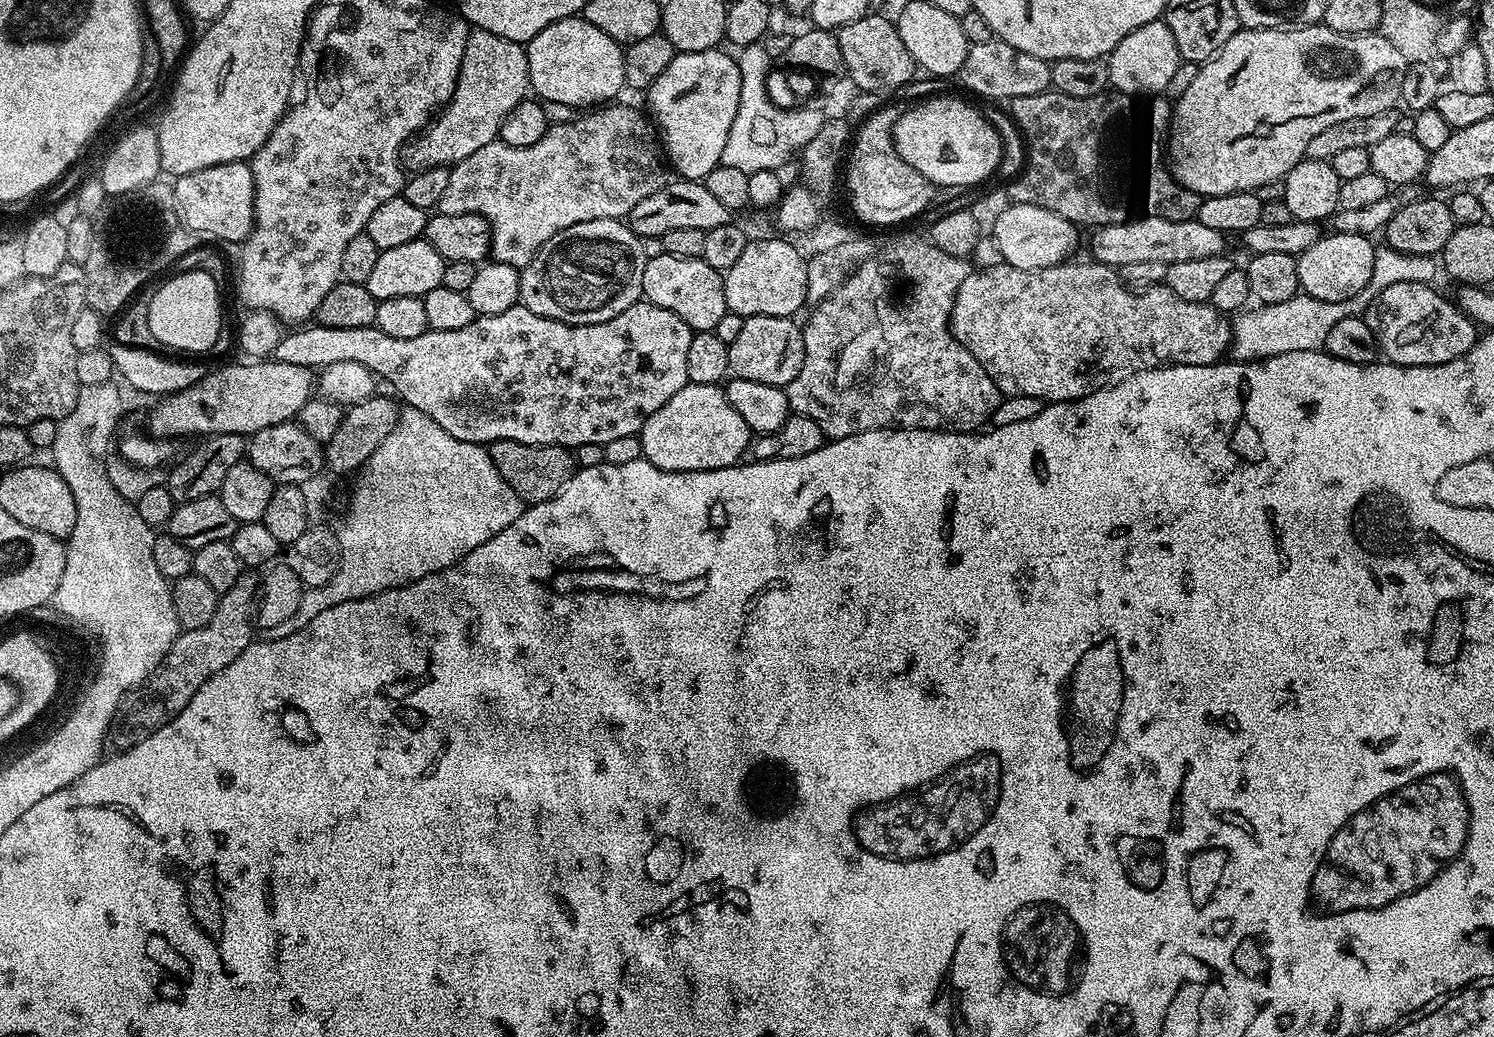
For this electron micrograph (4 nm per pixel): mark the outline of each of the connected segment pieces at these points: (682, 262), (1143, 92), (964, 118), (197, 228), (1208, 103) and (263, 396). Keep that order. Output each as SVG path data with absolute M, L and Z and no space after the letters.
M661 251L659 255L649 255L644 261L642 270L643 299L654 306L662 306L662 310L670 310L670 314L678 314L678 318L682 318L682 322L686 322L686 326L690 326L693 333L715 332L718 321L728 313L724 278L721 272L714 270L714 266L710 266L702 258L678 258L666 251Z
M1163 19L1150 22L1122 38L1107 57L1108 82L1117 93L1133 98L1148 98L1165 91L1181 66L1180 51Z
M936 96L914 105L909 112L901 111L892 137L902 159L941 189L982 183L999 166L1004 152L995 126L974 105L956 96Z
M235 160L234 162L226 162L218 166L210 166L206 170L194 170L194 174L175 177L174 187L176 190L176 209L180 211L180 218L185 229L189 228L192 232L205 232L208 236L217 236L220 240L229 240L232 244L237 243L236 245L248 239L248 235L251 234L252 228L256 224L256 183L254 182L251 163Z
M1323 22L1319 24L1301 24L1299 26L1289 26L1287 28L1246 28L1241 27L1239 32L1233 34L1230 38L1230 42L1226 42L1226 46L1222 46L1222 50L1217 52L1211 60L1199 65L1194 82L1190 82L1190 86L1186 89L1181 96L1175 101L1174 108L1178 113L1178 126L1180 122L1180 153L1176 156L1176 166L1174 165L1174 176L1185 187L1189 188L1192 192L1196 192L1201 198L1207 198L1209 196L1221 196L1222 194L1234 194L1235 192L1250 192L1253 190L1261 190L1267 184L1283 181L1284 177L1288 175L1294 165L1299 160L1303 160L1306 157L1306 146L1310 146L1310 142L1313 141L1318 134L1322 134L1322 130L1326 130L1326 126L1334 126L1338 122L1346 122L1350 118L1366 118L1367 116L1373 116L1374 114L1382 114L1383 112L1393 111L1397 106L1396 103L1401 103L1402 94L1402 82L1403 76L1406 75L1409 68L1409 60L1403 56L1402 51L1398 50L1396 46L1386 37L1376 32L1367 32L1366 34L1358 34L1357 36L1351 36L1350 34L1338 34L1338 30L1330 30Z
M275 358L244 363L248 364L212 368L189 388L157 399L148 416L147 431L161 438L203 438L218 434L238 434L251 438L258 430L266 430L266 426L295 421L317 387L318 380L313 369Z

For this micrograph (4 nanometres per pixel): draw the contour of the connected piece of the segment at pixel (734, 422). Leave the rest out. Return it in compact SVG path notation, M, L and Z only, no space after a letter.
M688 384L662 410L654 410L638 434L644 451L643 459L667 472L705 472L719 468L731 468L745 459L748 445L754 439L751 428L742 422L742 414L734 410L728 401L728 393L720 384Z

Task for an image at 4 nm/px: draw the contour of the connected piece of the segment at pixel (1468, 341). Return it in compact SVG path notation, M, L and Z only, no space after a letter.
M1398 282L1394 286L1388 286L1369 307L1366 313L1367 322L1374 330L1377 342L1380 343L1381 353L1391 363L1402 364L1405 368L1445 364L1454 358L1465 356L1476 344L1477 325L1473 324L1472 319L1465 316L1451 299L1443 300L1434 289L1432 284Z

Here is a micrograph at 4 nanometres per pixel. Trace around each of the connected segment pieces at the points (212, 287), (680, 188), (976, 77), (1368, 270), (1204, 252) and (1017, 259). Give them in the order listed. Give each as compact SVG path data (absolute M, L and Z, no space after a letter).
M195 271L195 272L177 272L175 274L169 275L169 280L157 290L153 296L150 296L148 300L148 313L150 314L150 330L154 333L154 338L158 338L158 342L165 349L167 348L177 348L177 353L186 354L182 352L208 352L216 343L220 340L220 327L224 324L224 308L220 305L220 288L216 285L216 280L212 277L213 273L211 271Z
M676 178L672 184L669 183L658 194L650 194L650 198L642 198L634 210L630 210L626 217L626 223L637 236L641 238L659 238L667 234L670 230L702 230L709 232L714 230L714 226L731 224L734 220L734 212L722 206L710 190L699 180L685 180Z
M993 38L969 47L966 62L959 70L958 80L980 96L989 96L992 100L1008 102L1013 96L1029 96L1049 91L1052 82L1049 67L1049 61L1034 58L1034 54L1026 54L1010 46L1005 40Z
M1333 231L1329 235L1321 235L1319 242L1297 259L1300 287L1303 295L1313 296L1322 302L1352 300L1370 282L1378 259L1377 245L1372 245L1369 237L1358 233Z
M1141 216L1137 219L1122 221L1120 224L1107 224L1097 227L1092 236L1091 259L1097 264L1107 264L1115 269L1122 266L1130 266L1130 262L1162 262L1170 265L1174 262L1194 262L1194 258L1214 258L1225 255L1225 233L1212 229L1210 226L1202 226L1197 219L1188 221L1168 221L1164 217Z
M1009 203L994 217L990 227L990 237L1001 252L1003 263L1018 270L1038 270L1063 264L1076 248L1077 225L1042 206Z

